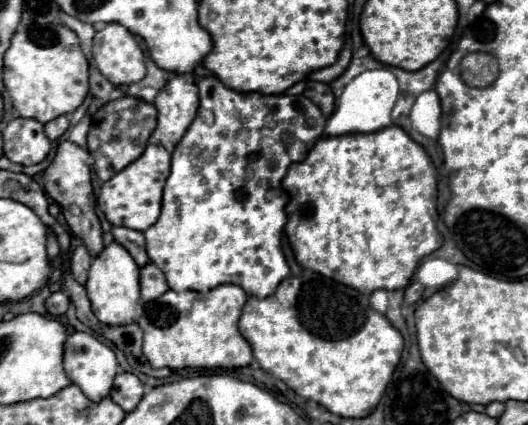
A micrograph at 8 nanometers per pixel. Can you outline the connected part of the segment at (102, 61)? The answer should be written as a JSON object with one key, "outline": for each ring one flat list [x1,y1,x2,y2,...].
{"outline":[[108,23,96,33,92,53,98,71,114,85,138,83,146,75,142,49,134,35,118,23]]}

